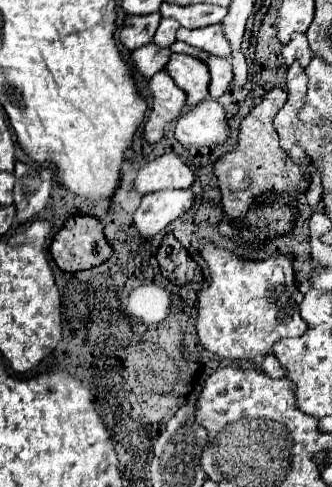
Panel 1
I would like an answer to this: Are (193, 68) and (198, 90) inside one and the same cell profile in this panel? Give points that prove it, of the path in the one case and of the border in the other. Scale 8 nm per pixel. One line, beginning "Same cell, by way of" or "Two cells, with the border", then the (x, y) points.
Same cell, by way of (200, 79)

